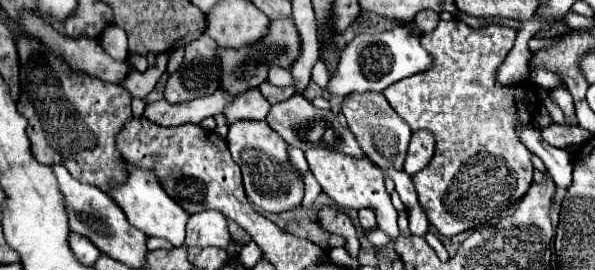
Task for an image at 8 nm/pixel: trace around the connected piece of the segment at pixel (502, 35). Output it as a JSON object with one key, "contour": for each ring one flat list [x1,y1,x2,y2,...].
{"contour":[[459,19,439,21,435,31,421,39,421,45,435,57,433,69,405,77,385,89,385,99,409,123,411,131,429,129,435,133,437,145,433,161,411,179,429,223,445,237,459,235,501,217,533,183,531,151,515,135,515,121,519,115,515,109,513,87,503,87,495,81,495,71,511,51,515,37,517,31,509,27,489,25,483,29,471,29]]}

